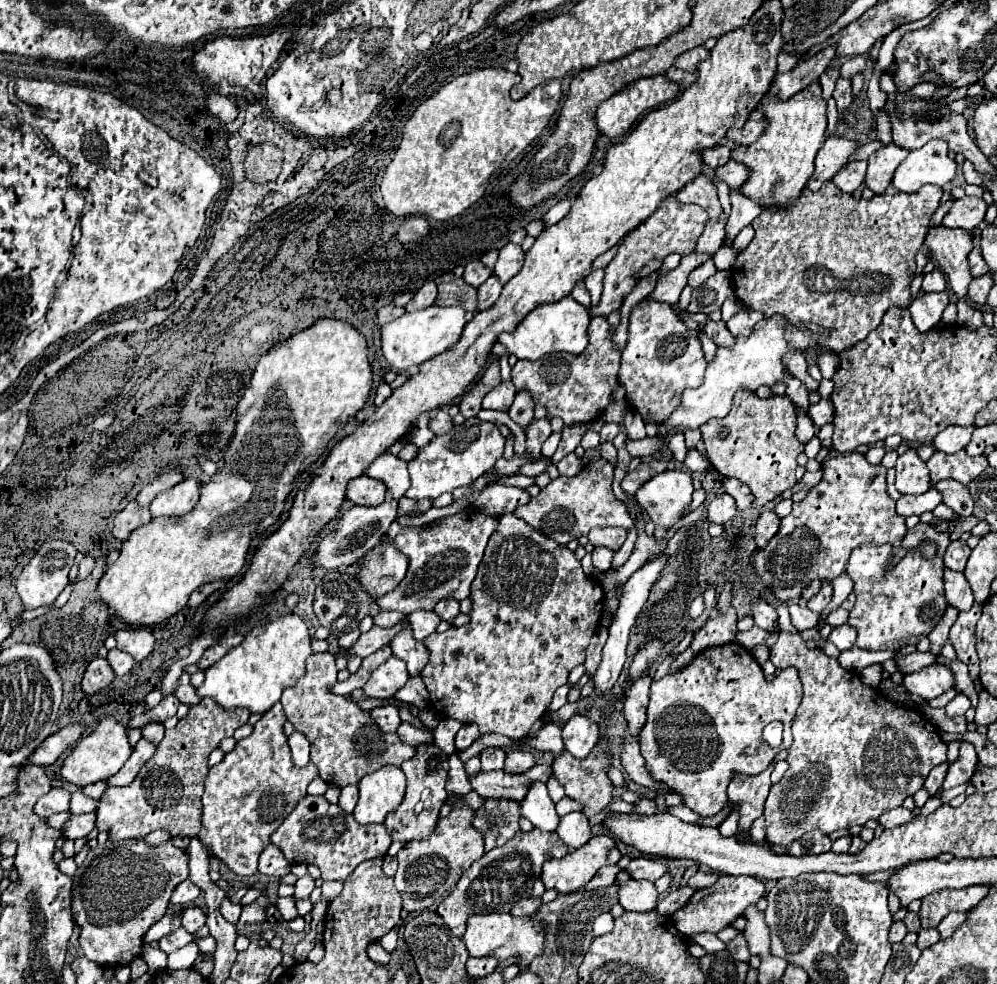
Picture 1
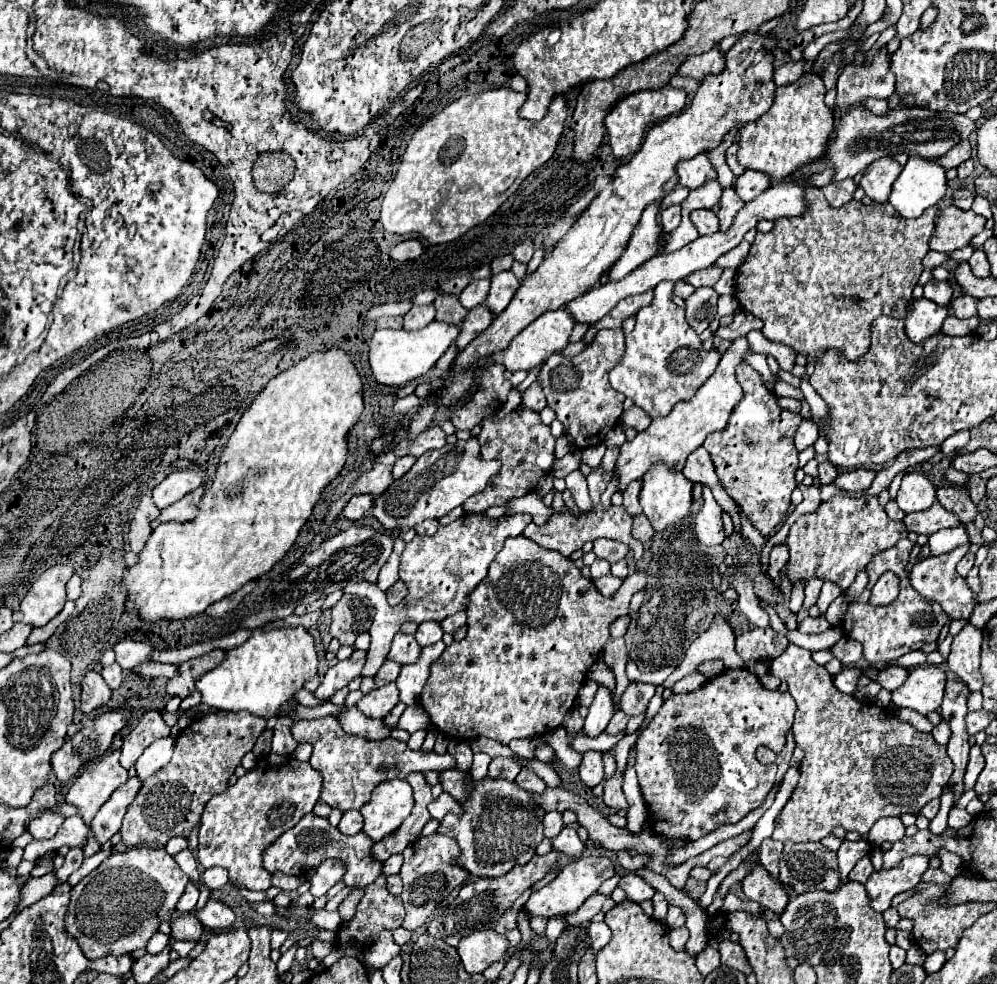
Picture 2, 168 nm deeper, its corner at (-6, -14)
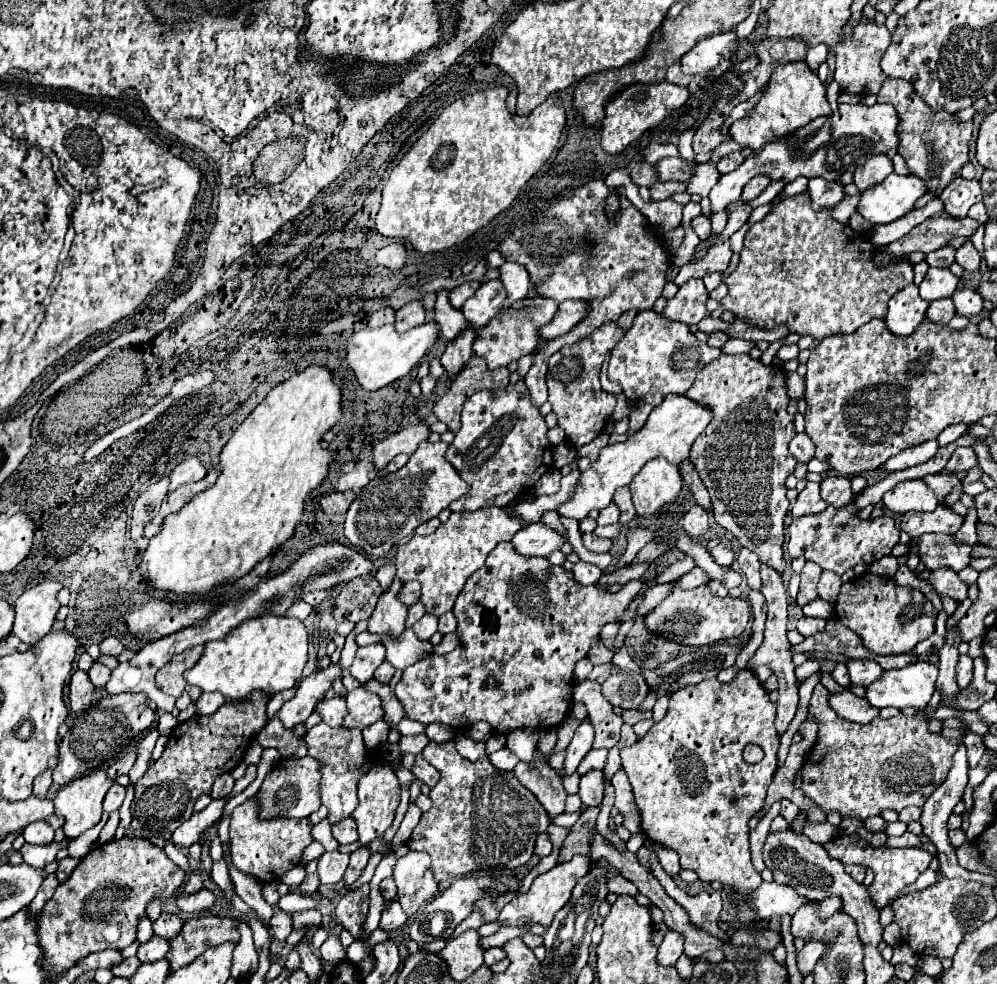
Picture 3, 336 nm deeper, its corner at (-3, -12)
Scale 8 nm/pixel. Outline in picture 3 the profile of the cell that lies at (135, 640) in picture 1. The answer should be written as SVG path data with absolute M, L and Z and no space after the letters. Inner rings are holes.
M102 640L100 642L100 654L118 656L122 650L124 650L124 646L120 644L120 640Z

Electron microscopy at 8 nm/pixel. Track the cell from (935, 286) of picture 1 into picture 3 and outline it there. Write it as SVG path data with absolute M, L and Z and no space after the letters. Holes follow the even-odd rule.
M928 268L920 284L920 296L926 302L950 298L956 286L958 286L958 276L954 276L948 268Z

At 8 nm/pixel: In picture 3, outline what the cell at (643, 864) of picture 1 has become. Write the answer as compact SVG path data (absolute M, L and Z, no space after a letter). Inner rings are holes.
M616 874L616 876L612 876L612 878L608 880L608 890L610 890L612 894L618 894L618 896L622 896L622 894L634 896L634 894L638 892L638 888L636 888L630 880L626 880L624 876L620 876L620 874Z

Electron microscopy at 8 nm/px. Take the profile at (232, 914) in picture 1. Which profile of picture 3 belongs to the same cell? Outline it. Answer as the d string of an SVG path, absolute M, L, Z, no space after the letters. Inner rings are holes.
M204 888L198 890L196 894L190 894L190 896L186 896L186 894L178 896L178 908L184 914L200 914L202 910L210 908L214 902L216 902L214 894L210 890L204 890Z

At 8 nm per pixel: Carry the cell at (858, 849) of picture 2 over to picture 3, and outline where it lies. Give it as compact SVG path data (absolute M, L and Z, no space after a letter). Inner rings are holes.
M856 838L850 840L848 844L836 844L836 842L828 842L824 844L824 848L828 850L830 858L840 860L842 864L860 864L866 868L872 868L874 873L874 882L868 887L870 898L878 910L881 910L888 904L888 900L898 894L904 886L916 882L916 878L928 868L932 856L926 850L918 850L918 848L887 848L885 846L877 849L864 846L862 842L858 842Z

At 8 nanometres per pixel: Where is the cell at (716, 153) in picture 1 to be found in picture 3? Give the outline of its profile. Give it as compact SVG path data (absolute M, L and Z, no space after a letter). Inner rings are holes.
M662 158L656 164L656 174L658 174L660 182L666 182L666 180L688 182L692 178L694 170L696 170L696 166L684 162L682 158Z

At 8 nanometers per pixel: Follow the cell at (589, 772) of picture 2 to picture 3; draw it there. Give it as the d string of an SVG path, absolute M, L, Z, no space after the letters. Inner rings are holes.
M592 770L586 776L582 776L578 796L586 808L600 806L602 792L604 792L604 784L602 784L602 772L600 770Z

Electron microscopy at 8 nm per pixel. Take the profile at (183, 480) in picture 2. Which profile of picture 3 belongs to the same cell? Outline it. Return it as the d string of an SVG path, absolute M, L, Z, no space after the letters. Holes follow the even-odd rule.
M188 456L186 460L182 460L170 474L170 490L176 490L182 484L188 482L198 482L206 476L206 466L196 458L196 456Z

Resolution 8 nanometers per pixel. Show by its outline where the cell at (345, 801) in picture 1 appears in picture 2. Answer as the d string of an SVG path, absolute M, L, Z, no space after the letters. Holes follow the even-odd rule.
M359 810L345 812L337 828L341 832L345 832L345 834L357 834L357 832L361 832L361 828L363 828L363 816L361 816L361 812Z

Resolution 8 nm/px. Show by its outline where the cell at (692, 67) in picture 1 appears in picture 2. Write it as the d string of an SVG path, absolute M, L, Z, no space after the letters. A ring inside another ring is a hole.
M715 46L711 52L689 56L677 70L679 76L687 76L693 80L703 80L707 74L719 74L725 66L725 58L721 56L719 48Z

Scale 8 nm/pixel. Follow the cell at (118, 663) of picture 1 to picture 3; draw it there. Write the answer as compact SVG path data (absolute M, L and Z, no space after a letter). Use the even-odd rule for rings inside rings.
M92 664L92 668L88 670L88 678L90 678L90 682L96 686L96 688L102 688L106 682L108 682L108 678L110 678L110 668L106 668L104 664Z

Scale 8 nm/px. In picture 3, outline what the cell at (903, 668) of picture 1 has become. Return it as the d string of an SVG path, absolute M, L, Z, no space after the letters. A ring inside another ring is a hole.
M848 658L846 660L846 666L848 666L848 676L854 684L858 686L868 686L870 682L878 680L880 674L884 672L880 668L878 662L874 660L858 660L858 658Z

